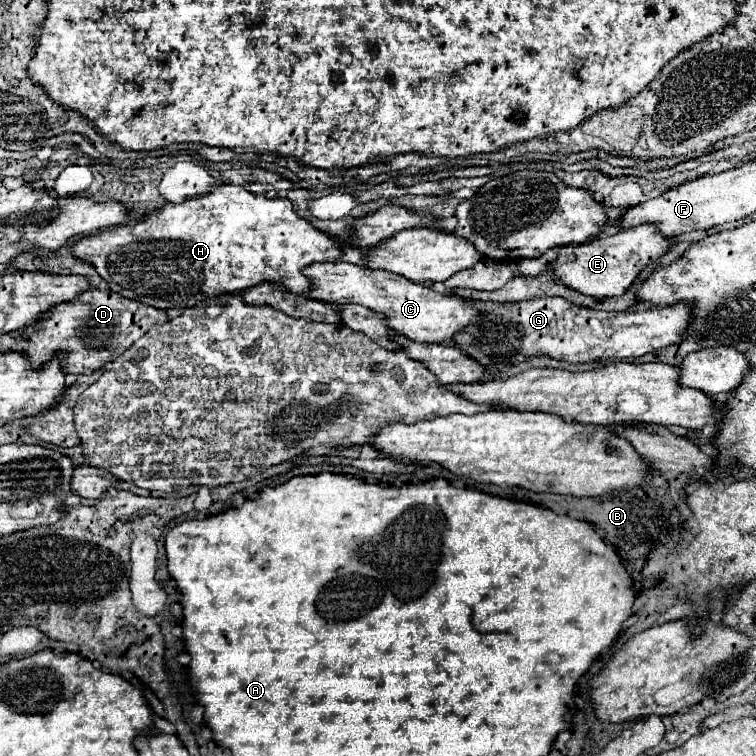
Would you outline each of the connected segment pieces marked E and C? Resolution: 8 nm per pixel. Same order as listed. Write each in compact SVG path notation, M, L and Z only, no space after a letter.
M642 224L636 228L622 230L608 238L596 238L582 246L560 248L558 258L550 264L550 270L556 274L556 280L566 288L602 300L602 298L622 296L628 290L628 286L636 280L638 272L646 264L658 260L664 252L668 252L670 246L672 242L668 238L662 238L654 224L652 226Z
M322 262L310 264L304 270L304 276L310 280L312 288L308 296L328 304L360 304L386 318L390 330L404 334L414 342L448 342L452 336L472 318L478 310L472 306L472 300L464 300L452 294L436 294L428 286L414 284L400 274L386 270L372 270L348 262Z

